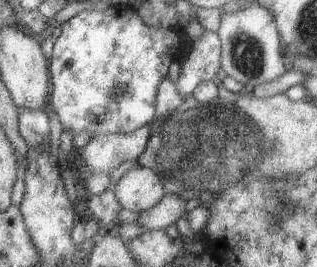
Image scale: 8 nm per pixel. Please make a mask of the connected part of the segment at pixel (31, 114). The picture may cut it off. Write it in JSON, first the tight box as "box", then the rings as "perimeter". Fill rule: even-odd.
{"box":[18,106,50,148],"perimeter":[[[18,106],[18,128],[30,148],[49,142],[50,124],[44,110],[28,110]]]}

